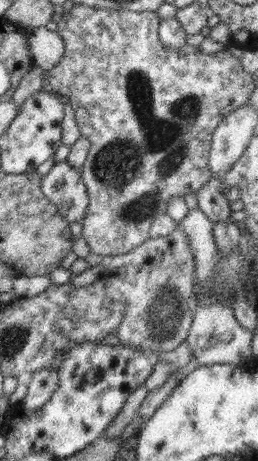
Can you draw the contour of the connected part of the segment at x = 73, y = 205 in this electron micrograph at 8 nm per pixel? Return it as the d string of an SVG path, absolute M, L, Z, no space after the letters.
M68 161L56 163L41 181L41 192L69 223L81 221L89 199L80 170Z

